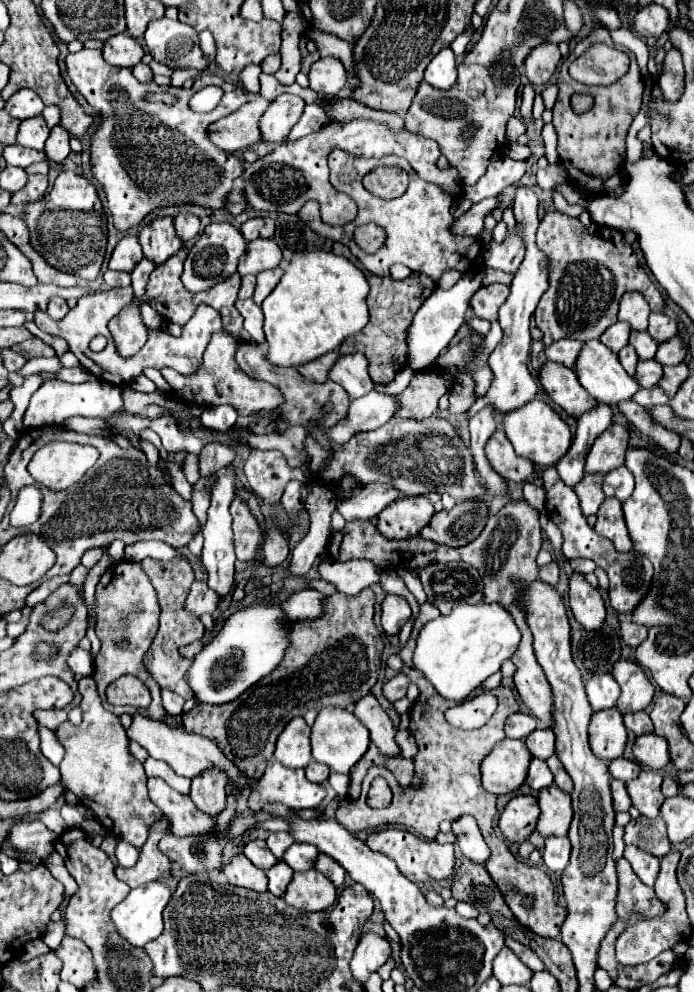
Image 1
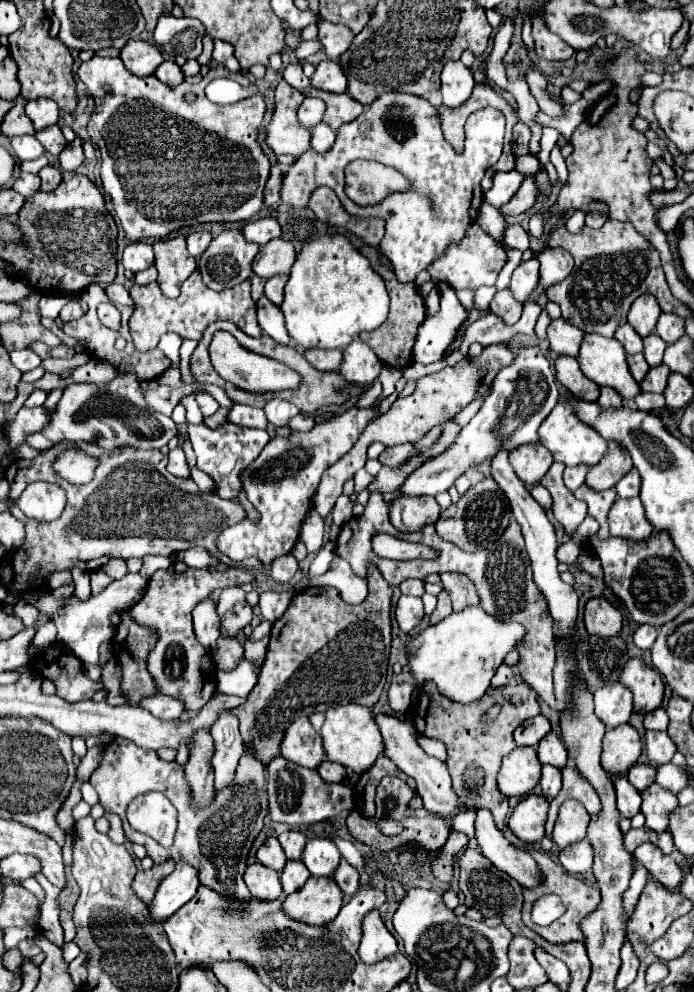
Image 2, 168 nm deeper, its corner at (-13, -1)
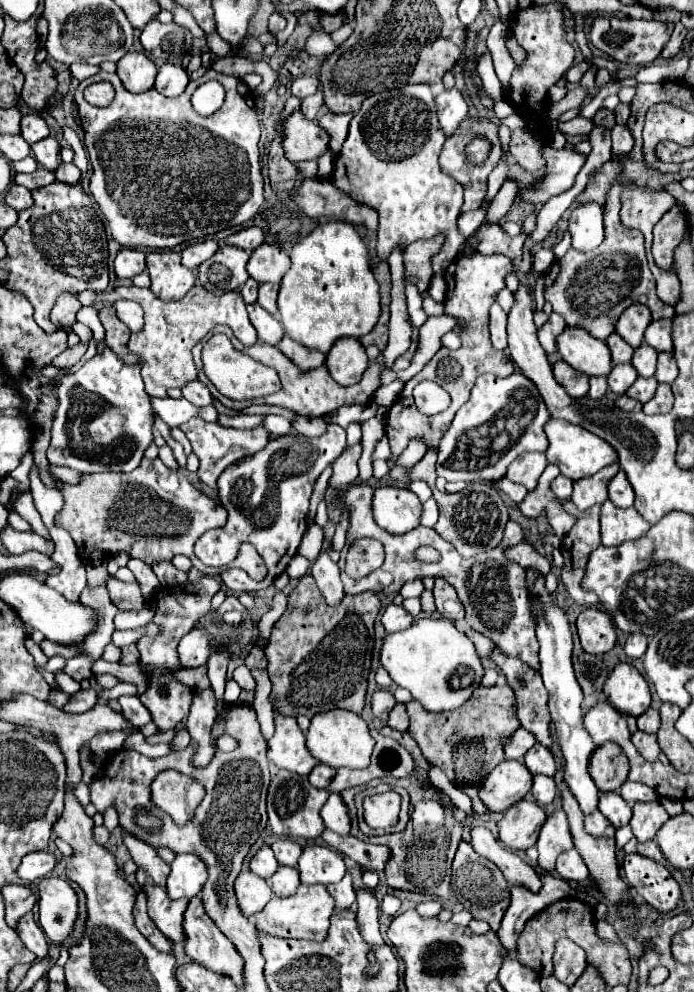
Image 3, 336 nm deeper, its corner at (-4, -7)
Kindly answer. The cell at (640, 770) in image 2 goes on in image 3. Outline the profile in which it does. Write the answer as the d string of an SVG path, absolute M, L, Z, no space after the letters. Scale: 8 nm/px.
M625 782L621 786L621 796L629 802L629 804L635 804L635 802L653 802L657 800L657 792L655 790L649 790L649 786L641 786L639 782Z

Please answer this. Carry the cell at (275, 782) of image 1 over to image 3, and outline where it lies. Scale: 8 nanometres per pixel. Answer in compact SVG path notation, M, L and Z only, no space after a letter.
M275 770L269 794L267 794L267 814L269 814L269 826L275 834L287 836L287 838L317 838L325 826L319 816L321 806L327 802L329 790L319 790L309 784L305 776L293 774L289 770Z

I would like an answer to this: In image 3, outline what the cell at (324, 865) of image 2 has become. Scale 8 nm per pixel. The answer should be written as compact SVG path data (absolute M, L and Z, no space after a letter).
M307 846L299 858L301 884L333 884L339 882L345 874L345 862L339 852L329 846Z

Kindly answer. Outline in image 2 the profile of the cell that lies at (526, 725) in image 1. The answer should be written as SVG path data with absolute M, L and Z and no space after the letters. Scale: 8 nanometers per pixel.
M538 714L530 720L526 720L526 724L522 724L516 732L514 732L514 740L518 746L536 746L546 734L550 732L550 722Z

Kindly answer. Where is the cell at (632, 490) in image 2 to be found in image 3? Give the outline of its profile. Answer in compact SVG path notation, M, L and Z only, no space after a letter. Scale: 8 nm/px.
M619 470L619 474L609 482L609 500L619 506L619 508L629 508L633 506L633 488L625 476L623 470Z

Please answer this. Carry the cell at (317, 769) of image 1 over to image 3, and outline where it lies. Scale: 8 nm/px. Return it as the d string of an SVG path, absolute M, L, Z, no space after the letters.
M317 764L309 774L309 782L317 788L327 788L331 784L333 776L335 776L335 768L331 768L327 764Z

